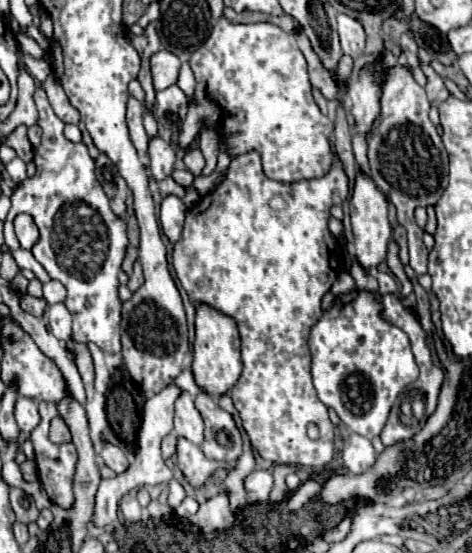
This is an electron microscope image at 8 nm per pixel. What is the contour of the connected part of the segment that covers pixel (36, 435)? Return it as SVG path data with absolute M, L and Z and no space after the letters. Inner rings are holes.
M40 403L40 417L42 421L38 423L38 427L30 433L30 439L34 443L34 453L36 453L36 465L38 465L38 479L46 491L46 495L50 497L52 503L68 509L74 501L72 495L72 477L74 477L74 467L76 467L76 449L72 443L52 443L48 437L50 431L50 421L58 415L56 405L54 403Z

